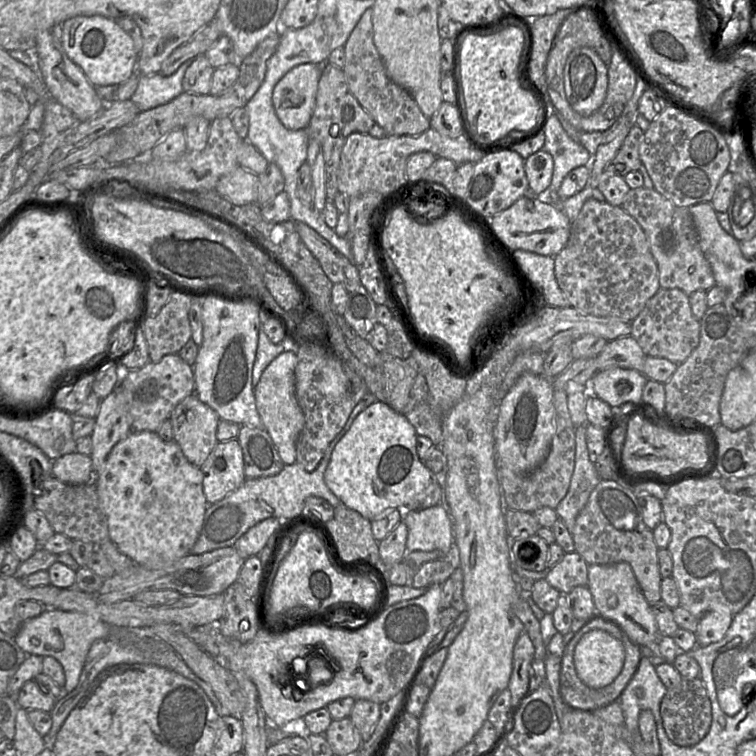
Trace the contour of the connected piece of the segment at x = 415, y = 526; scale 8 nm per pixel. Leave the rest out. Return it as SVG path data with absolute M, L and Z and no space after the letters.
M444 504L420 510L404 510L408 529L406 553L440 550L445 555L453 543L453 522Z

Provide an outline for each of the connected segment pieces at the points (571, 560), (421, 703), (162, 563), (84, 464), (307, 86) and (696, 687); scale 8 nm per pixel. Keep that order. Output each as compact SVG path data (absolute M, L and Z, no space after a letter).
M576 551L565 553L558 564L546 571L545 579L561 594L568 594L576 586L587 586L588 566Z
M441 648L438 653L429 658L424 664L416 684L412 689L406 711L414 717L419 718L421 716L431 690L446 660L447 654L448 648Z
M131 432L118 442L107 456L96 490L99 507L104 514L110 540L118 550L146 569L161 569L190 554L202 530L210 505L203 491L203 474L191 464L174 441L163 441L156 432Z
M77 452L63 455L52 462L52 475L70 485L84 485L93 480L90 456Z
M300 64L287 72L274 87L273 106L287 129L307 128L314 112L321 74L321 65Z
M701 678L683 679L675 688L667 689L660 705L663 726L669 739L681 747L692 747L708 733L711 720L711 702Z

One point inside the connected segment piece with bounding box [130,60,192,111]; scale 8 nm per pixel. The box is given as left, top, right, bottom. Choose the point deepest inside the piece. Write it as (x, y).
(153, 90)

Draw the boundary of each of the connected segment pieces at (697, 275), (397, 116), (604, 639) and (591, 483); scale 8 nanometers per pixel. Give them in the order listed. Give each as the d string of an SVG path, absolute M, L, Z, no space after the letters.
M644 186L630 189L621 207L640 224L648 238L661 288L678 288L690 296L695 291L708 291L716 285L710 264L700 248L689 208L676 206L656 189Z
M369 7L350 34L345 46L343 71L351 93L360 105L381 126L387 136L420 135L430 128L427 118L412 95L387 75L382 58L374 43L373 7Z
M599 629L584 634L574 650L577 676L591 689L601 689L612 684L621 673L624 662L623 644Z
M581 425L575 429L576 451L573 475L566 496L555 508L558 517L564 522L571 535L578 514L586 505L591 492L602 481L589 458L586 441L587 426Z

